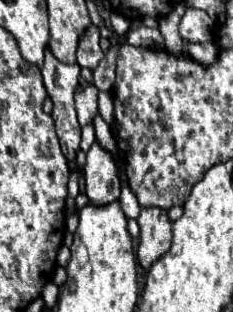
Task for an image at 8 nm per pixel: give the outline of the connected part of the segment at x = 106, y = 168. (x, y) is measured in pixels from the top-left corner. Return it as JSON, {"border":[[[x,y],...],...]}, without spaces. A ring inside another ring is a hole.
{"border":[[[98,143],[86,155],[84,165],[84,193],[90,203],[114,203],[120,199],[120,179],[114,159]]]}

